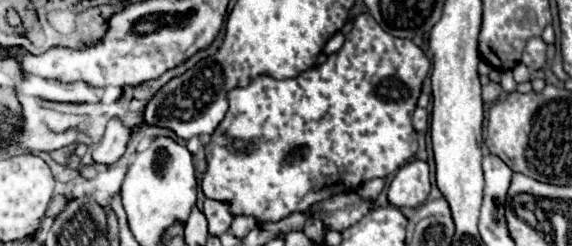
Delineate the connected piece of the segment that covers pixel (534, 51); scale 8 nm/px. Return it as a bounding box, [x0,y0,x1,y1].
[522,38,546,70]

